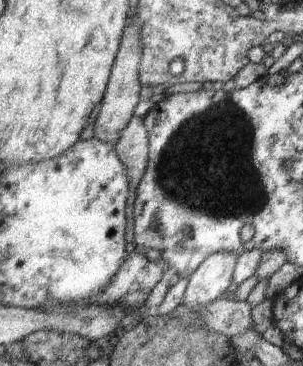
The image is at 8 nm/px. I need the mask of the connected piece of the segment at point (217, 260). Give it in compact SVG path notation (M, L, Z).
M217 252L208 255L201 265L188 277L184 291L184 305L190 311L199 313L200 309L233 288L232 275L238 260L237 254Z

